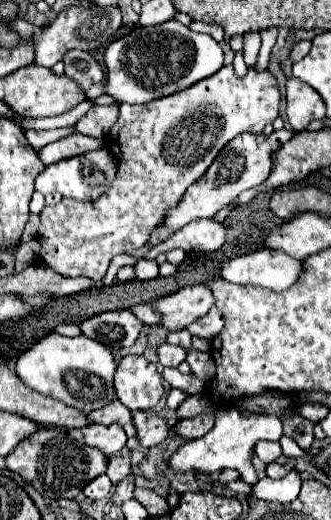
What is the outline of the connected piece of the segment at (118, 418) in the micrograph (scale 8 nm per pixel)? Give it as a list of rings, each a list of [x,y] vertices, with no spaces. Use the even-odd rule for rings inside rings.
[[[118,398],[112,400],[110,404],[106,404],[104,408],[90,412],[88,418],[92,422],[98,422],[98,424],[120,424],[128,438],[136,436],[136,430],[134,430],[134,424],[132,424],[132,414]]]

